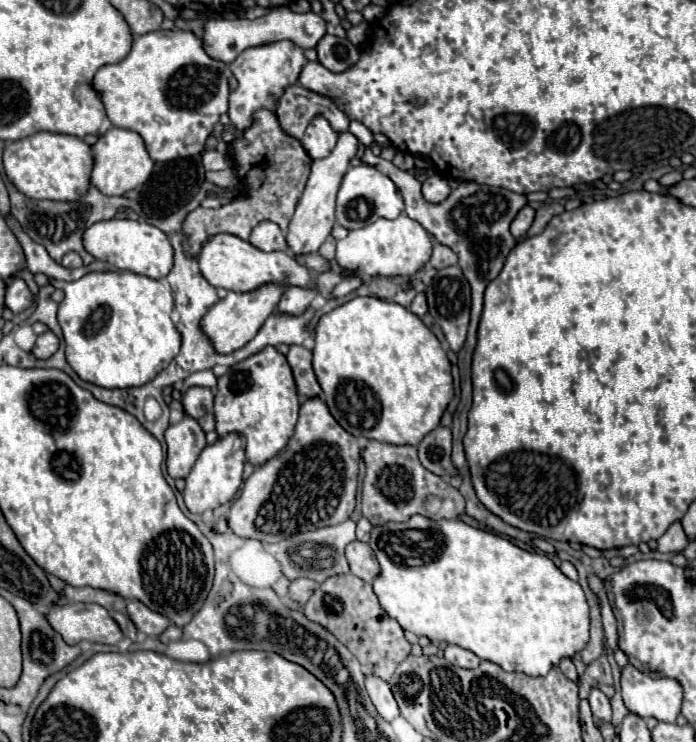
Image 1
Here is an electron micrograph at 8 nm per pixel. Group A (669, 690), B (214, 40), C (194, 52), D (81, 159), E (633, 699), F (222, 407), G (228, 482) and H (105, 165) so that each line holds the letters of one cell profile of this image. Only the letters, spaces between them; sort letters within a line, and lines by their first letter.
A E
B
C
D
F
G
H

